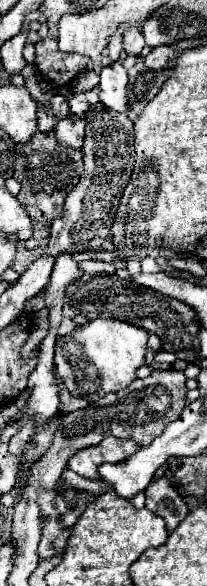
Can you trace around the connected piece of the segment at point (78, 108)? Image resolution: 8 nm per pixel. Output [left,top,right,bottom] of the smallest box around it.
[68,88,98,118]

